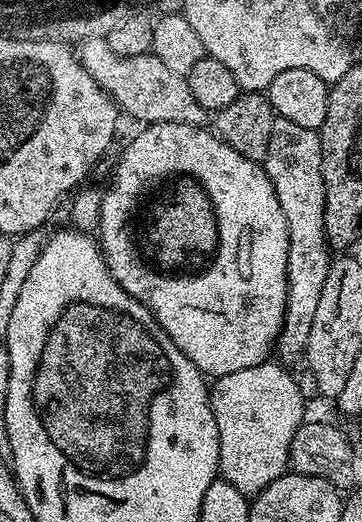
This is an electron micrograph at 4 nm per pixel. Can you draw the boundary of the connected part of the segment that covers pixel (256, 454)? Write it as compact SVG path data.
M269 360L254 368L242 368L242 372L230 372L215 379L210 386L210 401L214 420L218 424L218 452L220 453L219 477L225 478L238 492L246 496L260 494L271 482L289 473L290 448L294 432L298 432L301 422L305 421L304 398L300 386L287 374L279 361Z

